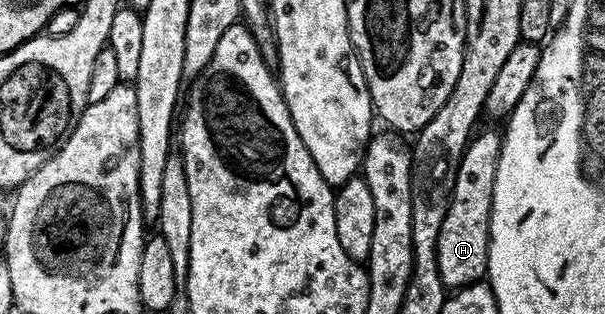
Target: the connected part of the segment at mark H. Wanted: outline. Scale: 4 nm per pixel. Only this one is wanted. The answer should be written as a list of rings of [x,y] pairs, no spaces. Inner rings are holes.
[[[493,130],[474,133],[469,139],[455,176],[451,208],[439,231],[439,276],[450,291],[480,282],[489,273],[489,221],[493,211],[495,172],[499,168],[502,135]]]

